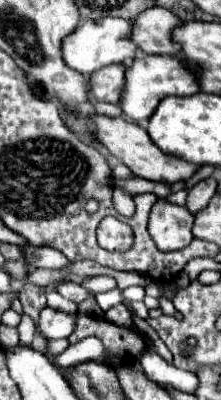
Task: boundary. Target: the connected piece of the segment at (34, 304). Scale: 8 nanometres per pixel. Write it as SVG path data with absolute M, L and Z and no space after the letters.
M26 284L18 292L18 298L24 306L24 312L34 320L36 332L38 332L38 316L40 316L40 310L46 308L46 288L36 284Z

